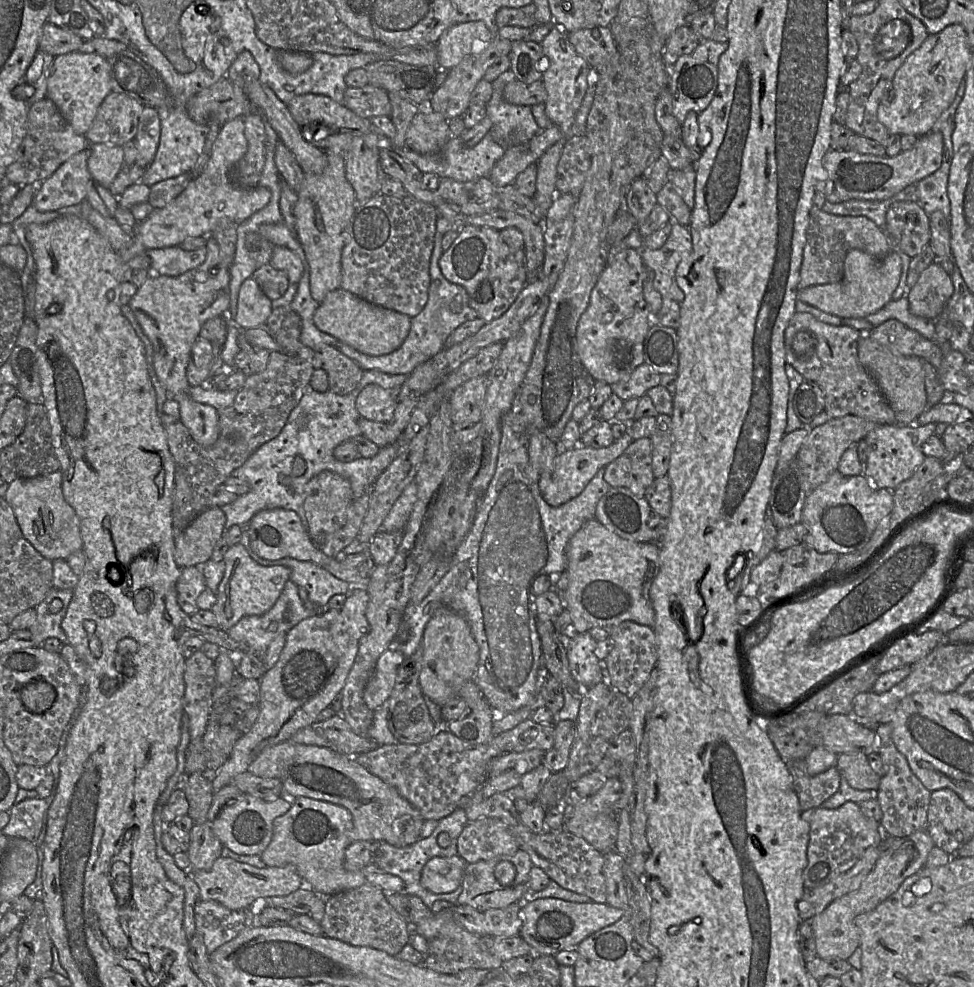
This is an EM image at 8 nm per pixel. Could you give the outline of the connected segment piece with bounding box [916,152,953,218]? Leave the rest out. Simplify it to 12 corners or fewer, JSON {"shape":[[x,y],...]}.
{"shape":[[953,152],[939,169],[916,186],[918,203],[927,215],[941,211],[949,218],[947,187]]}

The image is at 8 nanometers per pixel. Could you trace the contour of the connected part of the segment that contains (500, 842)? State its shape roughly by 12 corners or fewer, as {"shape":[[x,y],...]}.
{"shape":[[496,818],[468,822],[457,839],[467,864],[513,855],[519,846]]}

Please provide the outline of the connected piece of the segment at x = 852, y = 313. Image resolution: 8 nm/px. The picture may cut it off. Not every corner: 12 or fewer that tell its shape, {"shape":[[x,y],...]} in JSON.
{"shape":[[852,249],[841,281],[797,299],[842,319],[892,300],[902,260]]}

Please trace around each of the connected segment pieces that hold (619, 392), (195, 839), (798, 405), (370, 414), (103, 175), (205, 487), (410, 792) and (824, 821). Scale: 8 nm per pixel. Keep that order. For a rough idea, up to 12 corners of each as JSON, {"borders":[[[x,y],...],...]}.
{"borders":[[[638,366],[629,377],[611,384],[623,401],[639,399],[660,385],[661,374]],[[209,822],[194,824],[189,870],[209,870],[222,847]],[[804,379],[794,412],[809,424],[825,407],[818,384]],[[377,384],[356,399],[359,415],[390,422],[395,394]],[[89,145],[88,170],[108,189],[124,167],[124,150]],[[288,311],[262,373],[199,445],[159,414],[175,461],[174,538],[215,489],[276,438],[309,385],[314,351]],[[527,719],[471,744],[426,743],[352,758],[424,820],[452,814],[502,754],[549,751],[554,724]],[[855,802],[812,808],[804,889],[851,869],[885,842]]]}

